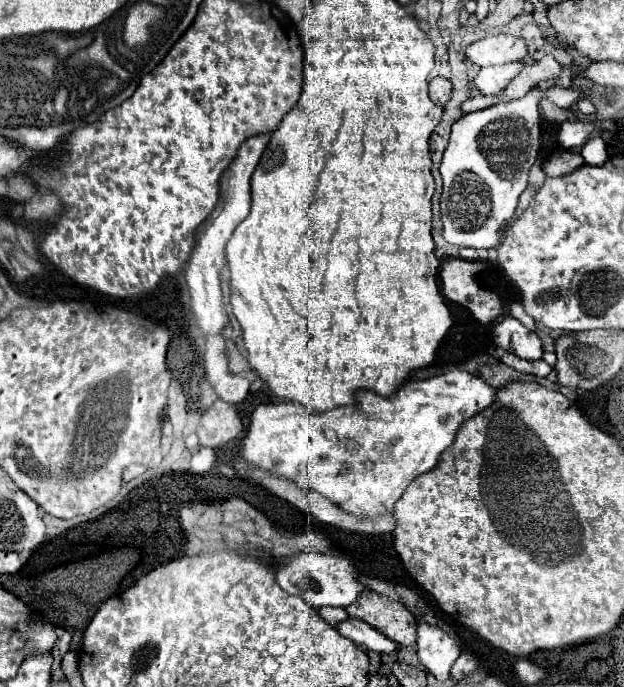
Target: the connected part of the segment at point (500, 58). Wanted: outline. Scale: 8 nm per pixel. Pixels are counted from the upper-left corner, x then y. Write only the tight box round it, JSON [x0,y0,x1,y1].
[467,34,527,66]

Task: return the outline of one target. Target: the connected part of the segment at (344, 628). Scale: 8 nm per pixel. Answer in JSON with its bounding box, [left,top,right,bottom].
[335,618,397,654]

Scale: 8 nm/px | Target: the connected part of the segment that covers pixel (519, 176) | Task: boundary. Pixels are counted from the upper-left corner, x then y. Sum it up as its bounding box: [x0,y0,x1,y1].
[441,86,581,250]

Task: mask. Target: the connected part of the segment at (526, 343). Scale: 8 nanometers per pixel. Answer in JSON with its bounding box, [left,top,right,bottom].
[491,314,543,362]

